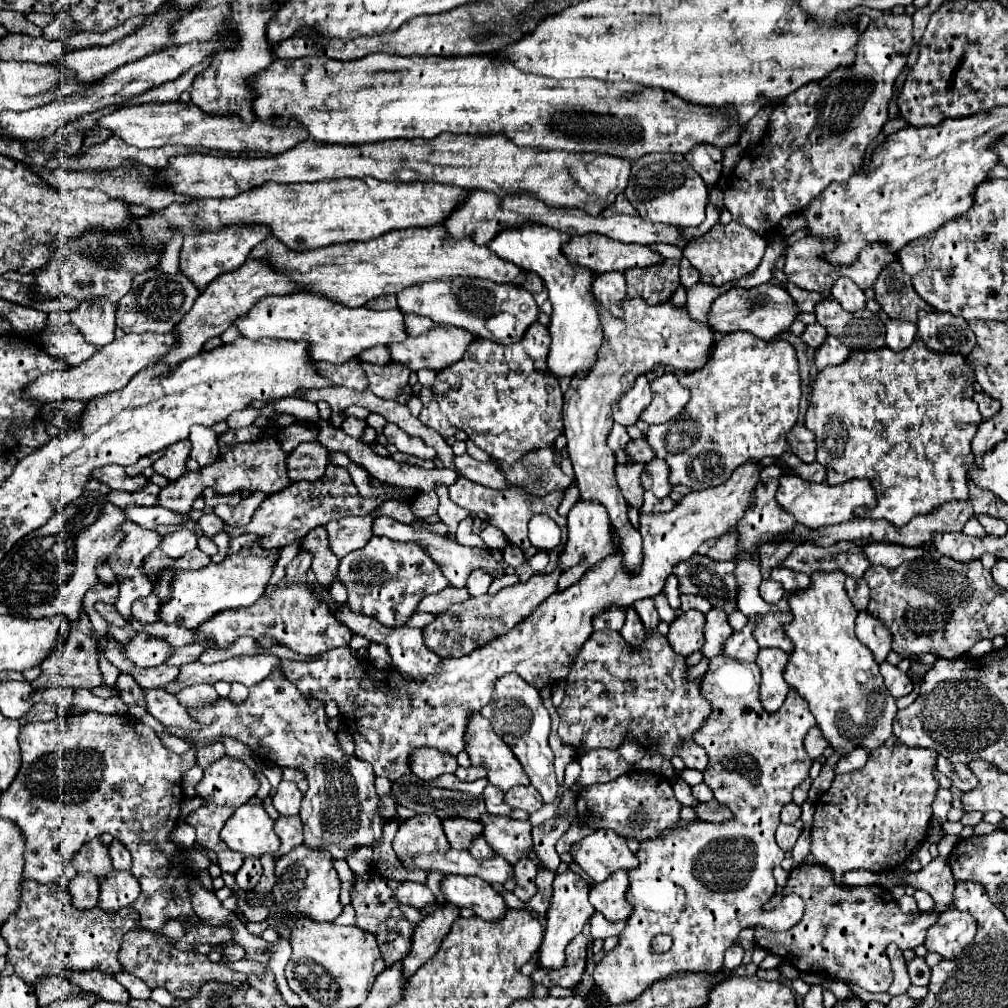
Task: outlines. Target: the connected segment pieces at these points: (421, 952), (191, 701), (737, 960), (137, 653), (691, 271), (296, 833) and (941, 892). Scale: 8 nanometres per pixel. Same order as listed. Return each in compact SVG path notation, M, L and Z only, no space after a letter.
M452 903L442 905L432 915L422 919L422 923L416 927L412 937L412 951L402 959L404 963L404 977L410 977L418 967L438 951L446 931L450 931L454 919L460 917L460 907L454 907Z
M194 685L194 687L182 689L176 697L184 707L200 709L200 707L212 705L218 699L218 693L216 693L216 689L212 685Z
M734 943L734 947L730 947L730 951L726 951L724 957L724 967L728 967L728 971L734 971L736 967L742 965L742 957L744 957L744 947L740 947L738 943Z
M138 633L126 647L124 655L134 661L138 667L158 667L162 665L170 655L174 653L174 647L154 635L142 635Z
M682 258L680 261L680 277L682 277L682 285L684 287L692 287L700 281L699 273L694 267L690 267L690 263Z
M280 815L280 817L276 819L276 823L274 823L274 831L276 831L276 835L278 835L280 841L282 841L282 847L280 847L280 851L276 853L276 859L278 859L280 855L292 851L294 847L302 845L302 821L300 821L300 815L294 815L294 817L292 817L292 815L290 815L290 817Z
M936 857L918 873L908 873L900 879L904 879L914 889L922 889L930 893L934 899L936 913L944 913L946 909L950 909L952 899L954 899L952 893L954 893L956 881L950 875L950 867L944 857Z

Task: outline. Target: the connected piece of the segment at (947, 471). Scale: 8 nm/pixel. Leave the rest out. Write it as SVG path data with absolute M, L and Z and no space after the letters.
M916 339L912 347L908 347L906 351L892 351L888 347L876 349L876 351L860 351L850 355L848 361L840 363L840 365L830 365L826 369L822 369L818 373L818 377L814 379L812 385L812 397L810 397L810 407L806 413L806 427L816 435L816 443L818 443L818 455L816 461L826 467L826 483L838 483L838 477L868 477L878 493L878 505L874 509L858 509L856 515L858 517L870 517L870 519L886 519L890 521L894 527L904 527L906 523L910 523L912 517L916 515L926 515L930 511L934 511L936 507L940 507L942 503L954 501L954 499L968 499L968 463L974 463L974 455L970 449L970 441L974 439L978 425L982 421L982 415L978 411L978 405L972 399L974 395L974 373L972 369L966 365L962 355L950 355L950 353L936 353L926 349L926 345Z

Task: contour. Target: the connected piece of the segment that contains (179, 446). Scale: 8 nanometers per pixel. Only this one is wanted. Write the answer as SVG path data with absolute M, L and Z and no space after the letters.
M178 441L174 443L174 447L170 447L170 451L164 453L164 457L156 459L152 463L152 469L160 475L164 475L168 481L176 481L182 475L188 473L186 469L186 459L190 455L190 441Z

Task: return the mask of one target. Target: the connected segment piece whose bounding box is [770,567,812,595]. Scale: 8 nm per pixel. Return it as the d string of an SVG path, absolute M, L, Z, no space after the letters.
M774 567L770 579L782 583L784 589L786 589L786 593L790 593L790 595L808 589L810 583L812 583L810 575L806 575L806 573L798 573L798 571L792 571L792 569L782 569L782 567Z

